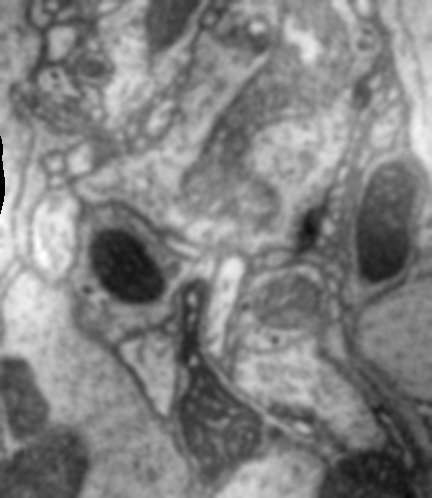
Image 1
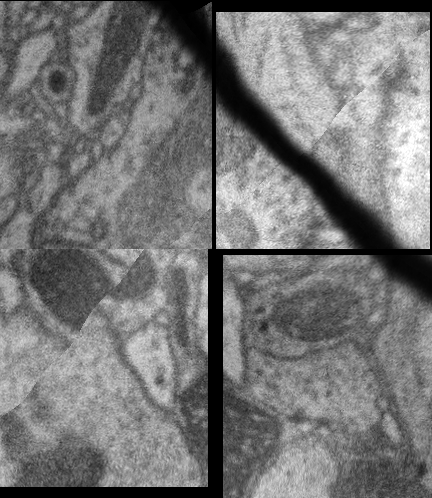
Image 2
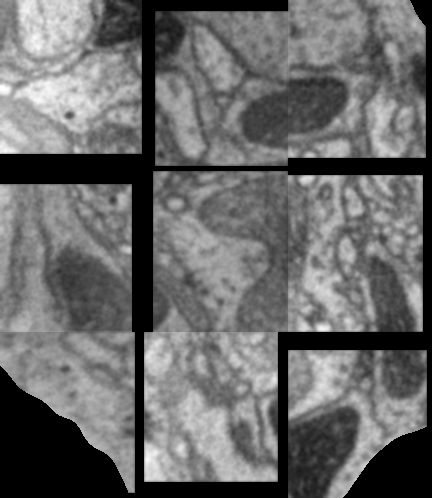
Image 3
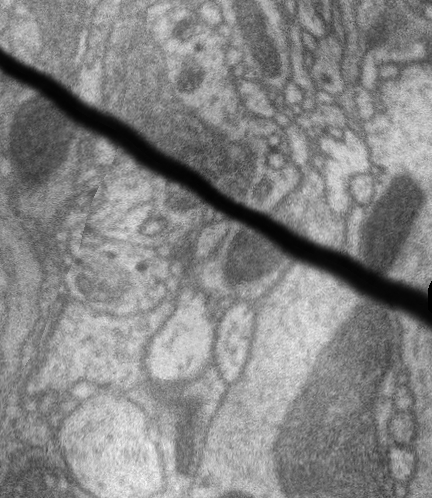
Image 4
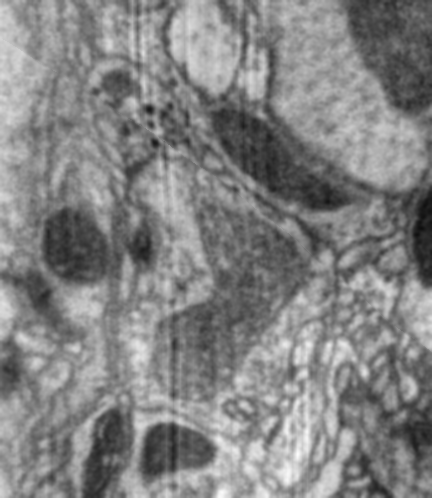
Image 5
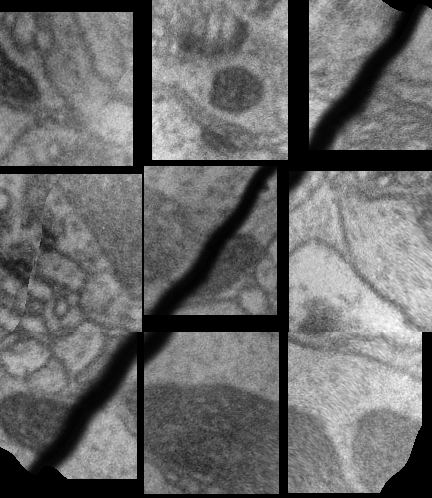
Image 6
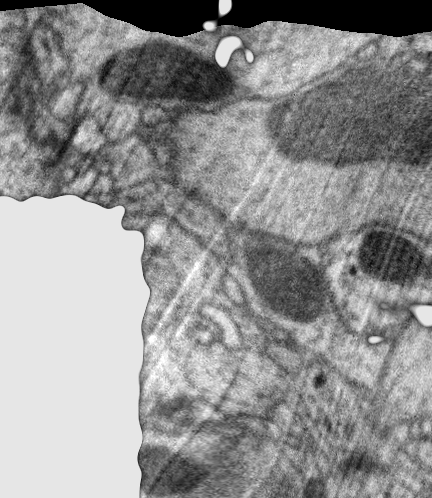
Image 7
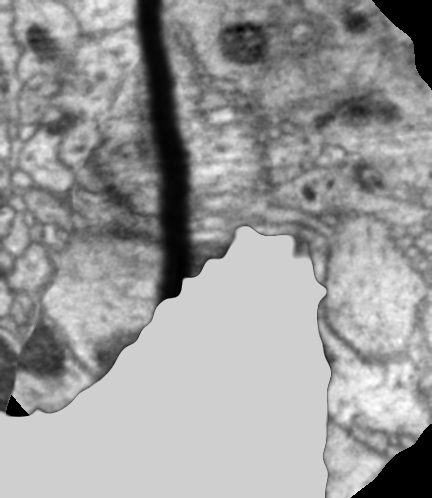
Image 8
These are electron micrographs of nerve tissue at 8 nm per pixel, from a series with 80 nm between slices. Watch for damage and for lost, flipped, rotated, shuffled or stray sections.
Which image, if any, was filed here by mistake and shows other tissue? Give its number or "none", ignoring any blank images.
none

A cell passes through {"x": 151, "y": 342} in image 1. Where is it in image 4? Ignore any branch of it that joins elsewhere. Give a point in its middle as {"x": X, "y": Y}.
{"x": 233, "y": 339}

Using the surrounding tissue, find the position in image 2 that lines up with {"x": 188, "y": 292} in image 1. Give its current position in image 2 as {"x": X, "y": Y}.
{"x": 170, "y": 279}

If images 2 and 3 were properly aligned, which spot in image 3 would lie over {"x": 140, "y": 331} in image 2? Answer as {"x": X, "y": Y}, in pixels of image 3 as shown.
{"x": 244, "y": 78}

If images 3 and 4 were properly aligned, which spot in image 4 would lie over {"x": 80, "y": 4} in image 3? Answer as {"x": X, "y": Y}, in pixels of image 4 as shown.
{"x": 140, "y": 443}

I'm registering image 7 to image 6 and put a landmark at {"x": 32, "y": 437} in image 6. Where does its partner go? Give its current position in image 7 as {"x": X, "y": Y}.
{"x": 140, "y": 59}

